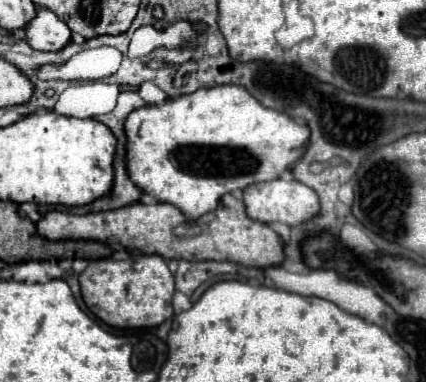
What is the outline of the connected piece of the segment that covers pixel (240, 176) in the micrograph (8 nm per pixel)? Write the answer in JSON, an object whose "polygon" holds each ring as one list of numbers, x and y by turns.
{"polygon":[[215,85,215,87,209,87,209,89,207,89,207,87,201,87,201,89,197,89,195,93,181,95,181,97,171,97,171,99,167,99,163,105,145,105,143,109,135,109,135,113,129,113,129,117,127,117,125,133,127,133,127,153,125,153,125,159,127,159,127,175,131,177,131,181,133,181,143,193,153,195,157,201,175,205,175,207,177,207,181,213,185,213,187,217,201,217,201,215,213,211,213,209,219,205,221,195,225,195,225,193,241,191,241,189,245,189,245,187,251,185,251,183,277,179,279,173,291,169,291,165,297,163,297,161,303,157,305,147,307,147,307,141,309,141,309,129,307,129,307,125,297,123,295,119,291,119,289,115,285,115,285,113,281,113,281,111,263,107,263,105,261,105,253,95,249,95,247,89,241,87,241,85]]}

